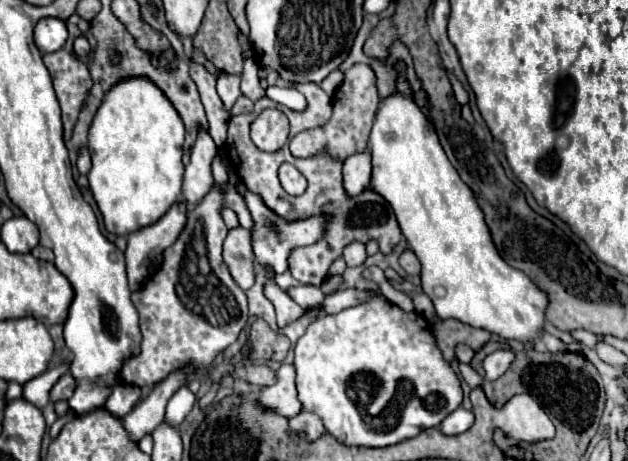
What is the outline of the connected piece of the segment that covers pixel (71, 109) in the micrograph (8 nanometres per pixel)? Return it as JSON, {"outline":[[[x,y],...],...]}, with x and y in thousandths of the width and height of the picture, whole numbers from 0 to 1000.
{"outline":[[[102,104],[83,117],[70,117],[70,139],[86,178],[86,195],[99,234],[102,299],[108,304],[124,260],[131,221],[146,187],[146,169],[140,143],[118,117],[108,117]]]}

